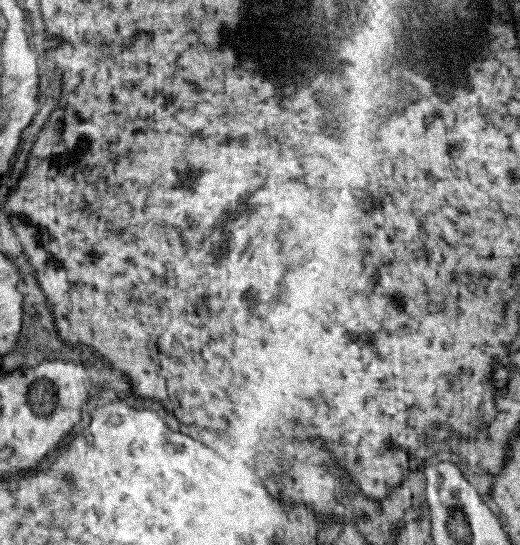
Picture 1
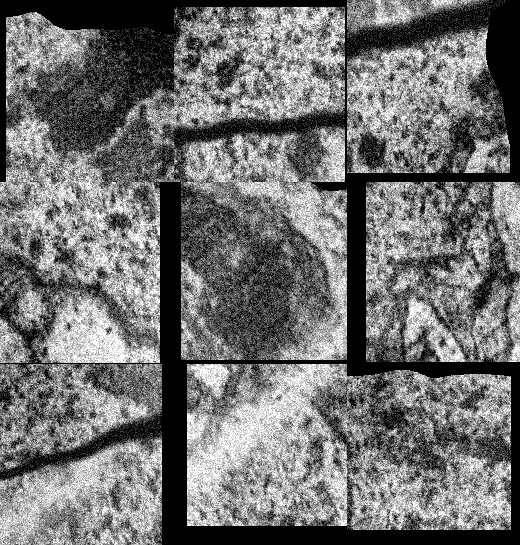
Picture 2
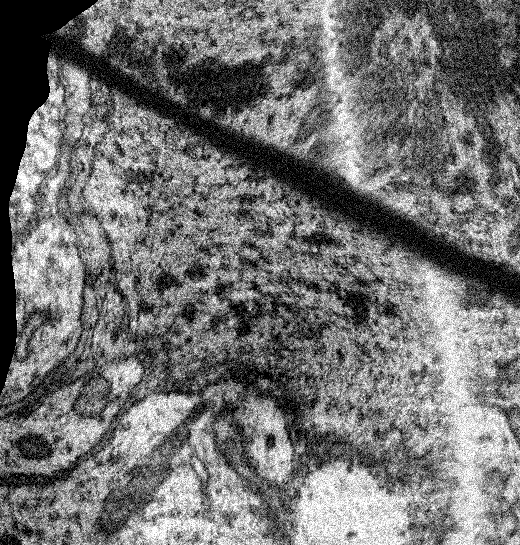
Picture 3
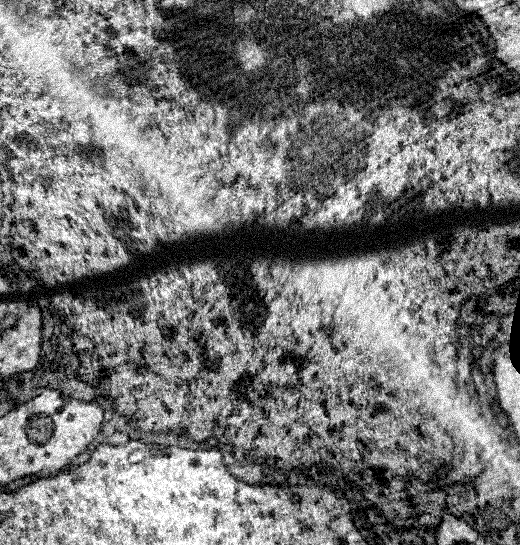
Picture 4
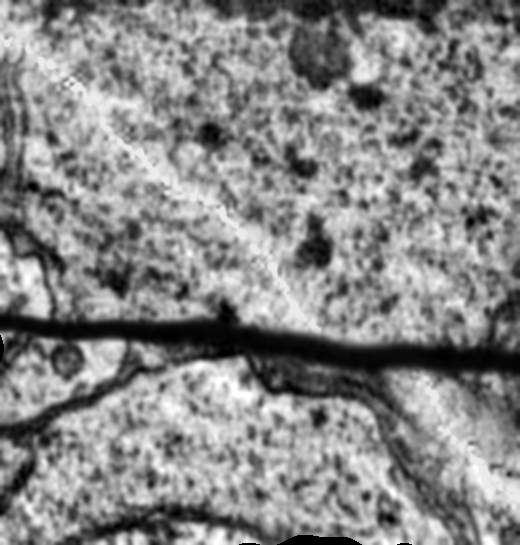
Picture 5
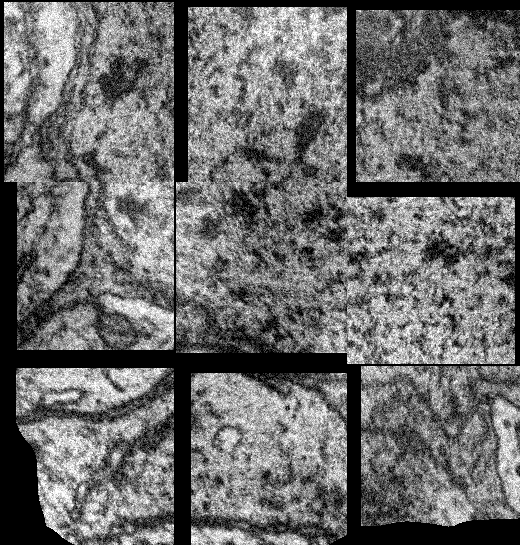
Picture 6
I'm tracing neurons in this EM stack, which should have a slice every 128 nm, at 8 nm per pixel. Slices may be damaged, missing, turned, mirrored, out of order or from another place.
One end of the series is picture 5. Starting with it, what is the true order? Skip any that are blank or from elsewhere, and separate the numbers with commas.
5, 4, 6, 1, 2, 3

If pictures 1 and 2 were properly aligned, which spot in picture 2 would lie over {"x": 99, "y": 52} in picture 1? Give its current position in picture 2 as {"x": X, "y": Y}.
{"x": 384, "y": 459}

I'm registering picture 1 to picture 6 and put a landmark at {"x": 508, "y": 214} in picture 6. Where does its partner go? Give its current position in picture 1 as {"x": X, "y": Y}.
{"x": 470, "y": 268}

